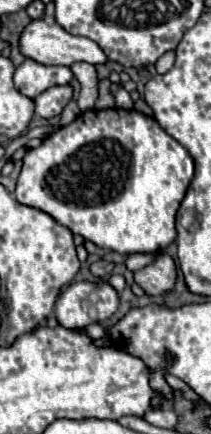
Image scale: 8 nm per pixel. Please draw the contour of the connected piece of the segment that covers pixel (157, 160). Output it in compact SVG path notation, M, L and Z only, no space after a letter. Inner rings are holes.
M134 109L86 111L70 125L50 133L42 143L26 151L16 183L16 199L22 205L48 213L56 223L82 235L86 241L116 253L156 253L164 251L174 239L174 217L192 181L194 161L188 151L170 137L154 117Z

